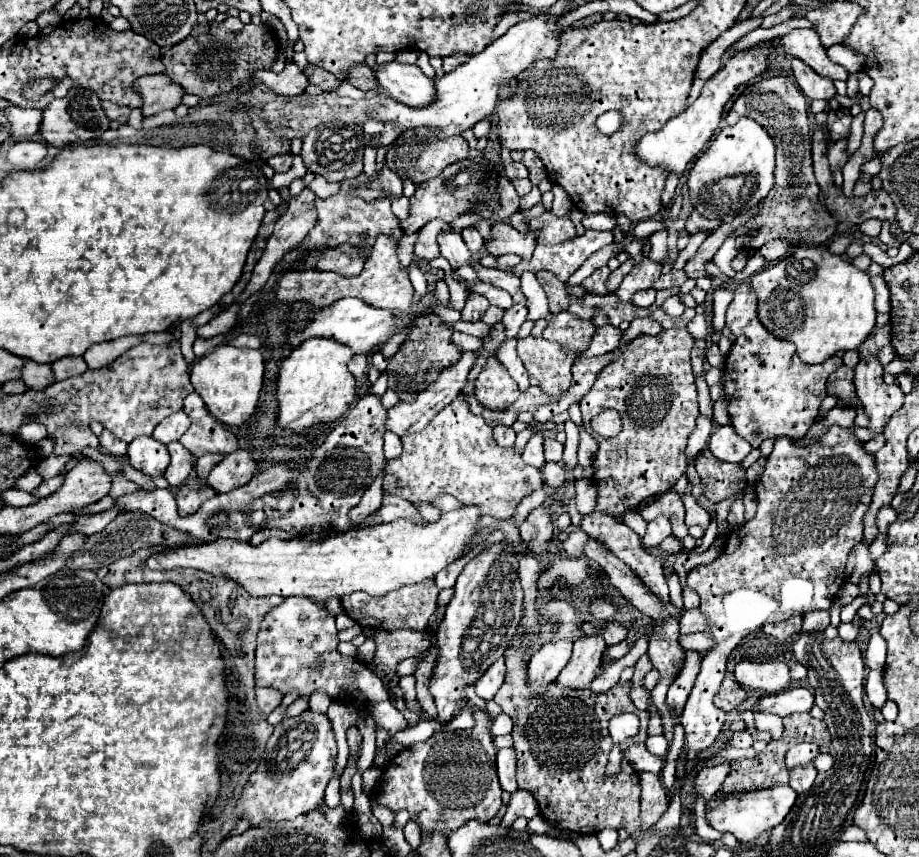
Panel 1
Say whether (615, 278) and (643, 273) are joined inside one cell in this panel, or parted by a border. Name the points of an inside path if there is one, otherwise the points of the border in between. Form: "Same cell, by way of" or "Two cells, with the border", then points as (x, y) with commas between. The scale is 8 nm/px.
Two cells, with the border (615, 294), (615, 291), (617, 291), (617, 289), (619, 289), (619, 287), (621, 286), (623, 279), (633, 270), (634, 266)

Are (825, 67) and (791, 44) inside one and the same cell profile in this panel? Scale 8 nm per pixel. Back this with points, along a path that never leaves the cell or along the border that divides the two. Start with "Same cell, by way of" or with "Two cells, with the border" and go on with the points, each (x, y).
Same cell, by way of (808, 54)

